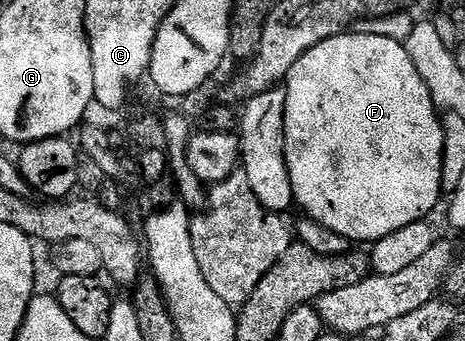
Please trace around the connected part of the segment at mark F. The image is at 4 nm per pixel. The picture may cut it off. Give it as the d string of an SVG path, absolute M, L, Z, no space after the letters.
M344 32L309 48L301 60L293 64L285 79L285 160L289 168L289 180L293 184L294 205L303 209L302 213L317 224L325 224L333 232L337 232L348 243L367 242L374 244L389 232L397 232L397 228L405 228L405 224L422 222L427 213L439 202L439 194L443 189L443 120L440 111L431 99L425 80L421 80L421 72L417 72L413 60L409 60L406 45L389 36L359 35Z

